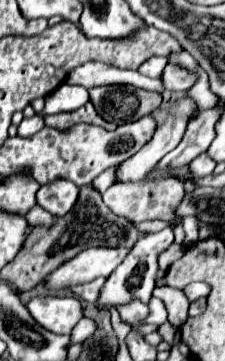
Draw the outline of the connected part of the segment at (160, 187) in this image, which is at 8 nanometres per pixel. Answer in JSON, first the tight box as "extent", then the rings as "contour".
{"extent":[102,171,184,223],"contour":[[[150,171],[140,181],[132,181],[132,183],[116,181],[102,197],[104,197],[106,207],[112,213],[116,213],[118,217],[126,217],[132,223],[140,223],[144,219],[172,221],[172,219],[176,219],[176,215],[172,211],[184,197],[184,183],[178,181],[178,179],[168,179],[168,177],[158,177],[156,179],[156,171]]]}

